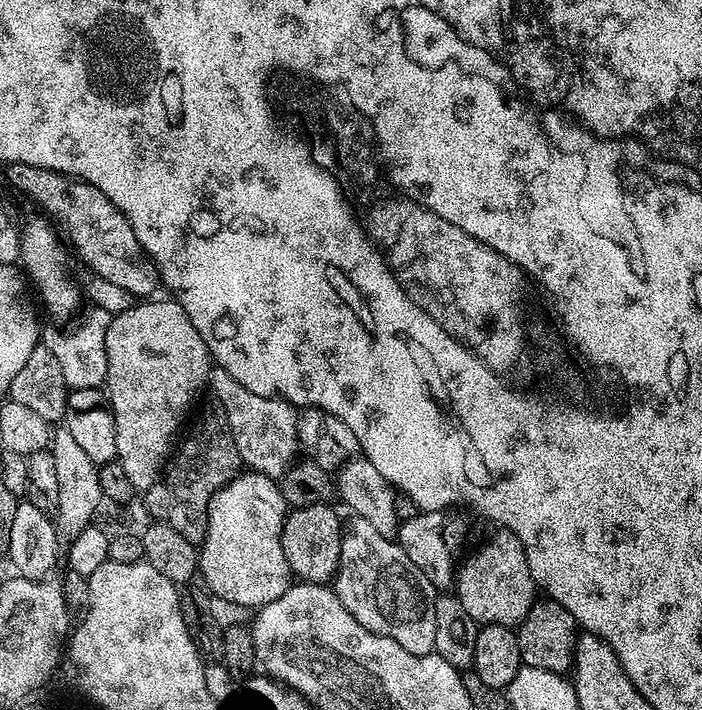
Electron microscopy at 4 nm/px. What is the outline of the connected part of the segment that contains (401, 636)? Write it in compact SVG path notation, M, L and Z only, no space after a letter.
M359 518L347 521L340 537L340 565L334 577L336 597L374 634L394 638L410 654L429 656L435 651L435 611L437 587L428 575L397 544L387 540Z

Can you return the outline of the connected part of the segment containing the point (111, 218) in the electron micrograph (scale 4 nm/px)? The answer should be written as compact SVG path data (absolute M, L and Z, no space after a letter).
M9 164L3 172L10 183L29 192L33 202L49 212L47 215L58 225L71 251L80 255L91 273L106 278L106 282L114 282L114 286L122 286L122 290L130 290L134 298L151 297L155 293L152 291L161 287L160 272L146 250L142 250L142 242L138 242L134 226L126 222L126 214L122 214L122 210L118 210L118 206L114 206L114 202L110 202L98 186L90 186L85 180L75 180L72 176L63 176L61 172L25 164Z

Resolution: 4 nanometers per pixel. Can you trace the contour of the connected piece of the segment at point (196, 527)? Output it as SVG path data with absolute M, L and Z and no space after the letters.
M218 403L209 404L209 408L197 414L192 425L189 423L183 429L163 472L142 496L142 500L148 503L153 521L174 526L182 538L197 546L204 543L208 507L214 494L218 494L242 471L238 446L234 446L234 434L230 430L226 410Z

